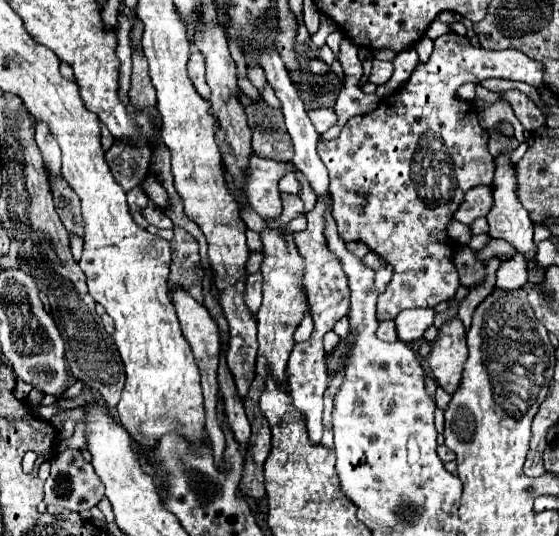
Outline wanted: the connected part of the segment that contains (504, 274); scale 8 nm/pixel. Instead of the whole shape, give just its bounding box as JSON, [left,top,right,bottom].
[497,254,527,290]

